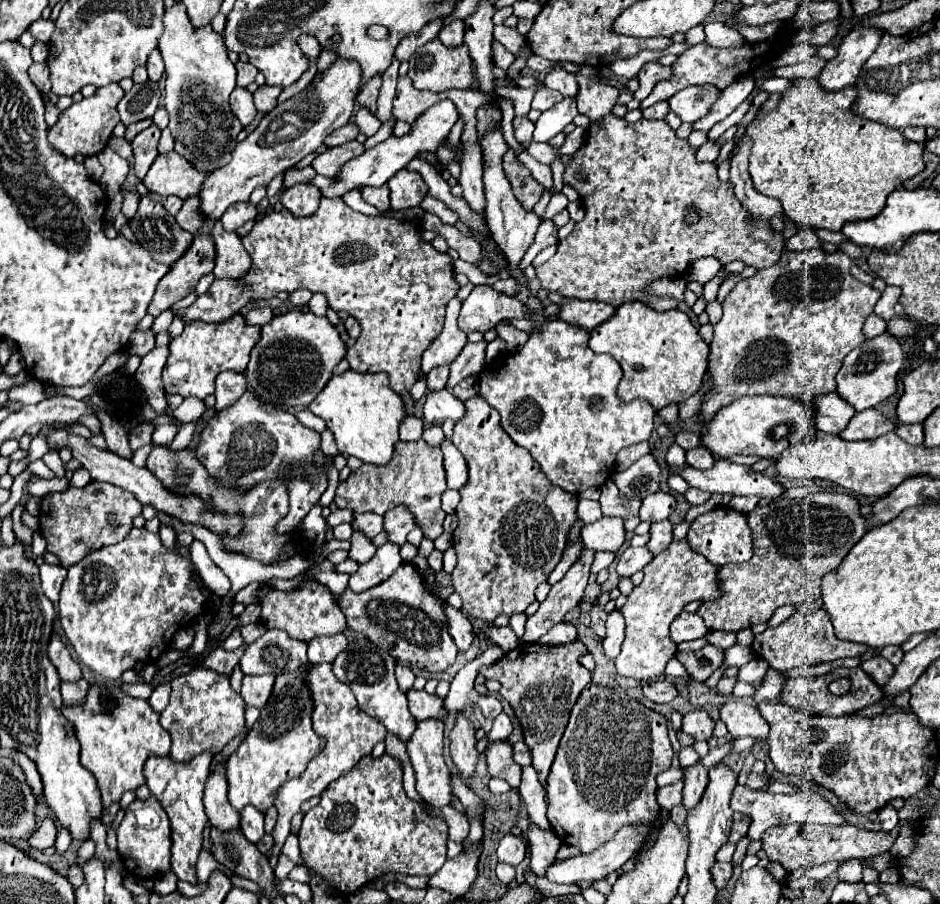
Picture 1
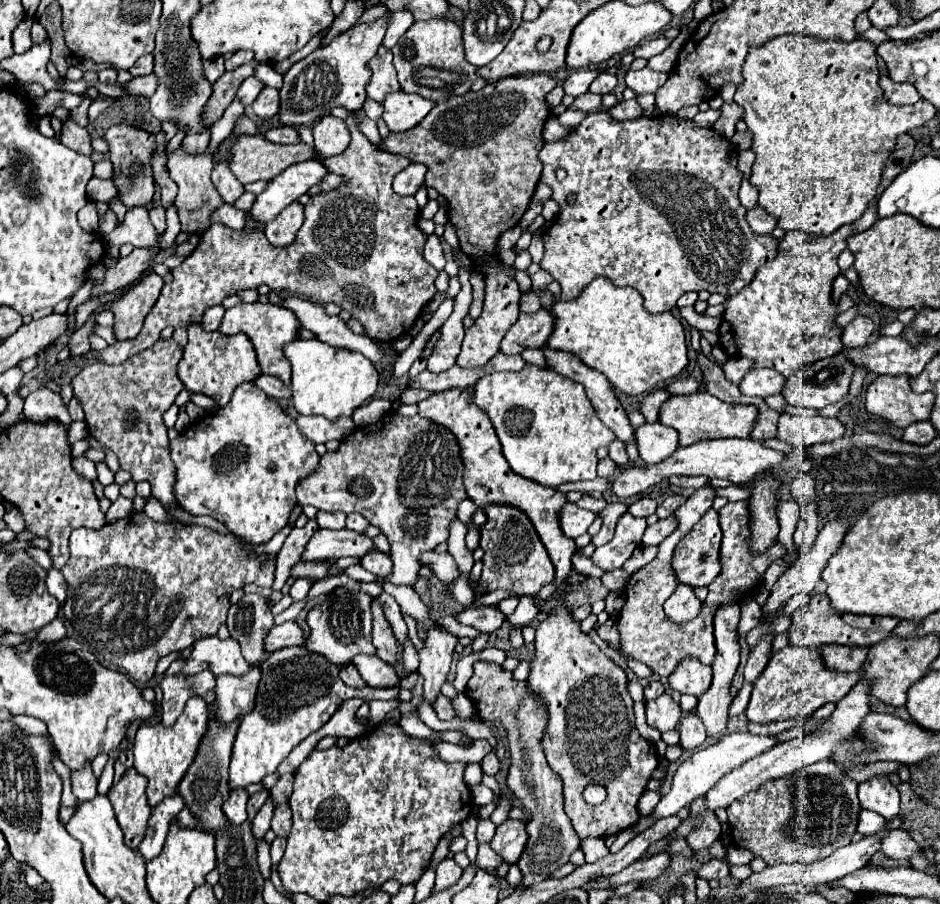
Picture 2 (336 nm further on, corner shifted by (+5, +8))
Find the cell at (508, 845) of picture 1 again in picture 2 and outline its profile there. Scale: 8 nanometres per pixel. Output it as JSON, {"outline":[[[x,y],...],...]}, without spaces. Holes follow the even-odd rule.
{"outline":[[[506,819],[502,825],[498,825],[496,835],[490,841],[490,847],[508,863],[516,863],[526,847],[528,833],[526,833],[526,823],[524,821],[514,821]]]}

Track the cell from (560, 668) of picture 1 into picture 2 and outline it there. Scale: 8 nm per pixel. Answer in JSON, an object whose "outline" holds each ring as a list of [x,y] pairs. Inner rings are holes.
{"outline":[[[488,661],[474,663],[474,673],[468,681],[466,695],[476,705],[480,719],[499,722],[506,727],[508,749],[512,757],[508,787],[530,815],[530,821],[526,827],[530,835],[528,845],[518,861],[518,867],[522,871],[520,885],[528,887],[528,885],[540,883],[552,877],[552,873],[568,861],[570,853],[580,847],[580,839],[568,815],[564,813],[564,795],[562,795],[560,777],[548,767],[544,759],[544,751],[540,747],[540,741],[548,723],[546,707],[534,699],[534,695],[526,689],[524,681],[514,681],[510,671],[504,671],[500,665],[488,663]]]}

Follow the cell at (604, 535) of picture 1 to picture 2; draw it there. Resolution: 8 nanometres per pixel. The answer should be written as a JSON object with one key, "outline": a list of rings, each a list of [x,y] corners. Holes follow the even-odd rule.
{"outline":[[[566,503],[562,509],[560,509],[560,529],[566,537],[570,539],[576,539],[578,535],[586,533],[586,529],[590,527],[590,523],[596,519],[596,515],[592,511],[586,511],[586,509],[580,509],[578,505],[574,503]]]}

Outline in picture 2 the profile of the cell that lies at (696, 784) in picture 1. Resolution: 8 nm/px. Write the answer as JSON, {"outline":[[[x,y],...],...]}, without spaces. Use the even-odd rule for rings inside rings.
{"outline":[[[690,711],[680,721],[680,745],[686,749],[700,747],[704,739],[706,739],[706,731],[704,725],[700,723],[700,717],[696,715],[696,711]]]}

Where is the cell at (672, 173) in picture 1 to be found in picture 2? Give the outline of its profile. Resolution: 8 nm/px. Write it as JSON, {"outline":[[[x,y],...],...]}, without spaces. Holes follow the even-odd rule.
{"outline":[[[586,93],[576,97],[576,101],[572,103],[572,109],[582,109],[588,111],[588,119],[584,119],[574,131],[572,135],[568,135],[562,141],[554,141],[554,143],[546,143],[540,151],[540,161],[544,163],[544,171],[542,171],[542,183],[546,183],[552,189],[552,199],[560,205],[560,213],[554,221],[554,227],[550,227],[548,231],[544,231],[542,241],[544,241],[544,257],[540,261],[540,267],[544,271],[548,271],[554,281],[560,283],[562,293],[560,299],[574,299],[580,295],[580,291],[598,275],[608,277],[612,283],[616,283],[618,287],[634,287],[642,297],[644,297],[644,309],[648,313],[664,313],[664,311],[672,311],[672,307],[676,305],[678,297],[686,291],[708,291],[708,293],[720,293],[724,297],[732,297],[738,291],[742,291],[756,275],[756,271],[762,267],[762,263],[768,263],[770,259],[774,259],[778,255],[778,239],[770,237],[770,235],[756,235],[750,231],[748,221],[746,221],[746,209],[740,205],[738,201],[738,189],[740,189],[740,181],[742,181],[742,173],[738,171],[736,163],[738,163],[738,151],[730,145],[730,141],[726,137],[722,137],[720,133],[716,133],[714,129],[704,129],[698,127],[694,121],[686,121],[680,119],[676,115],[658,115],[658,117],[638,117],[632,121],[614,121],[608,113],[598,111],[594,113],[594,109],[598,109],[602,105],[600,95],[594,93]],[[564,169],[568,175],[564,181],[556,181],[556,171]],[[568,195],[574,195],[574,203],[568,203]]]}

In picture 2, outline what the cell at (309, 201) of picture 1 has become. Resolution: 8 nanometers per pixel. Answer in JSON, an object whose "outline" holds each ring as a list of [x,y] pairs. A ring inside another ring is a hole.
{"outline":[[[298,203],[288,205],[280,215],[266,223],[266,239],[276,247],[286,247],[296,239],[296,231],[304,223],[304,207]]]}

